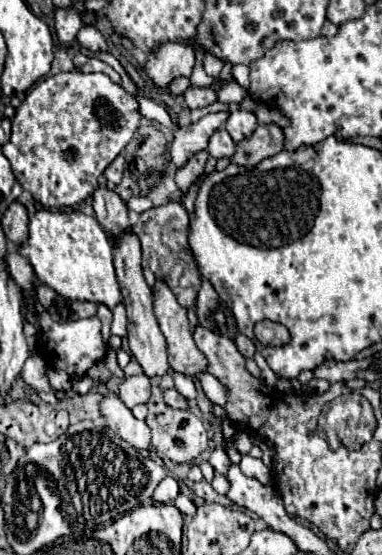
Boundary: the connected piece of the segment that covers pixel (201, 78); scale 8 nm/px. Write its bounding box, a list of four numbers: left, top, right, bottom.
[185,39,215,87]

